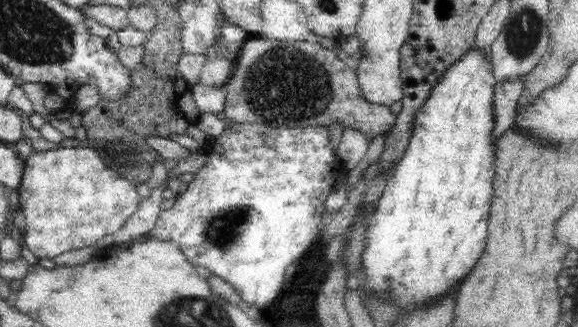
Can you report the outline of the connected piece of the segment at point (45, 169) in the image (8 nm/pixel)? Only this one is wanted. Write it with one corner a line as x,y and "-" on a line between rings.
65,143
63,147
33,151
24,162
20,180
18,199
20,210
25,215
25,227
21,230
27,248
37,258
55,258
67,252
94,244
104,236
115,234
139,206
140,197
131,182
109,170
91,146
86,144

